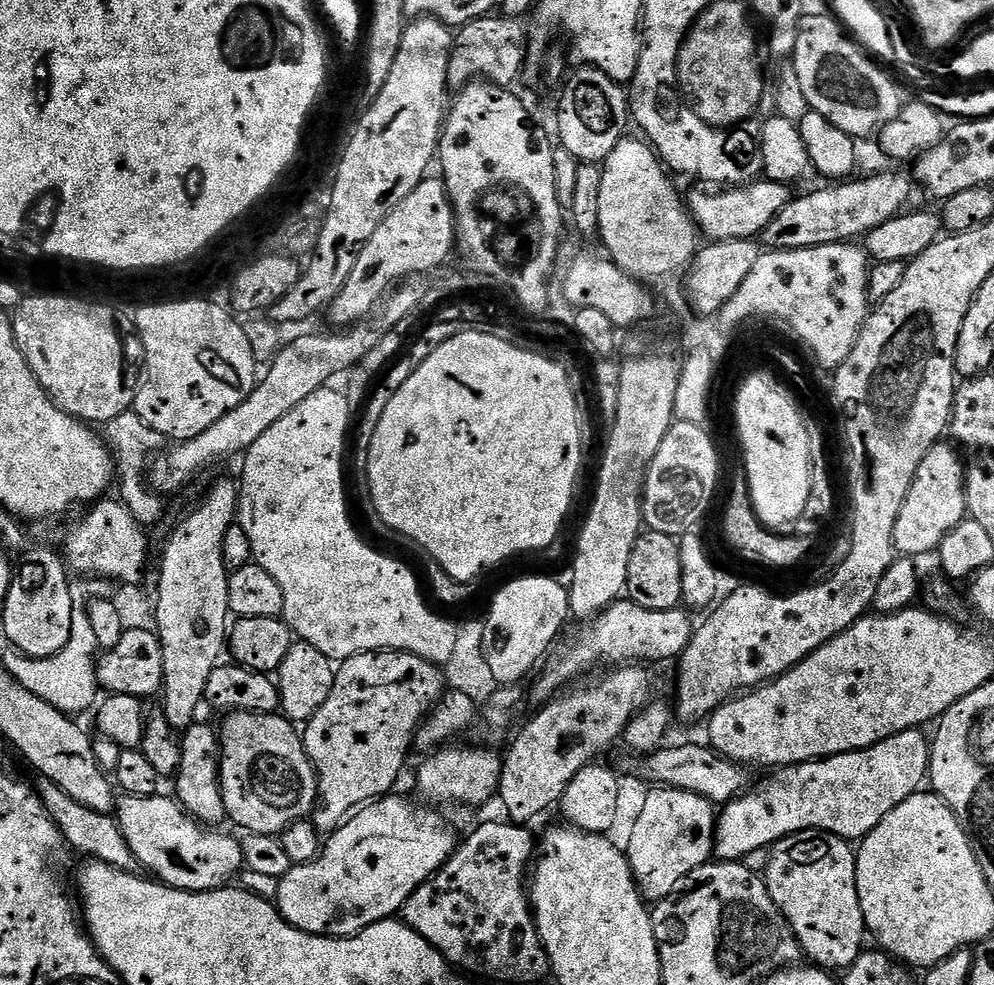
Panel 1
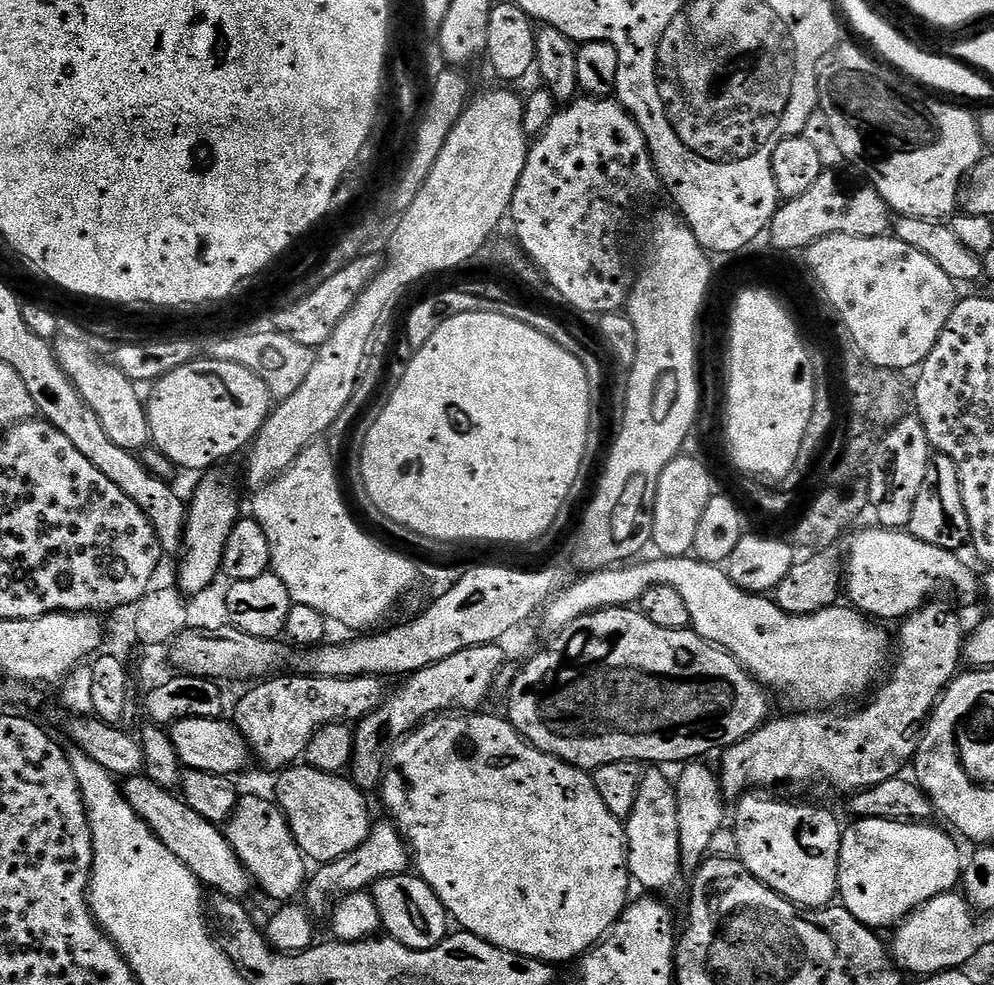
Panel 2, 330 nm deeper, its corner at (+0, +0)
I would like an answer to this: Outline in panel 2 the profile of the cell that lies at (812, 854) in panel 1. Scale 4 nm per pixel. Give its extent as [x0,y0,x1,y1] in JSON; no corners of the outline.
[734,794,842,910]

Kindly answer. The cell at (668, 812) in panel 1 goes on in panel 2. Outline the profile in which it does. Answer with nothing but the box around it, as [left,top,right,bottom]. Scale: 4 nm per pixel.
[718,598,966,798]

